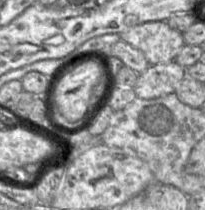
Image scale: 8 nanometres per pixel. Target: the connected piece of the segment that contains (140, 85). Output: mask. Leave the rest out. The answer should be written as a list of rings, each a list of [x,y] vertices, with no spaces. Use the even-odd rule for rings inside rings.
[[[175,61],[150,65],[138,75],[134,86],[136,98],[154,99],[175,93],[185,78],[185,67]]]

